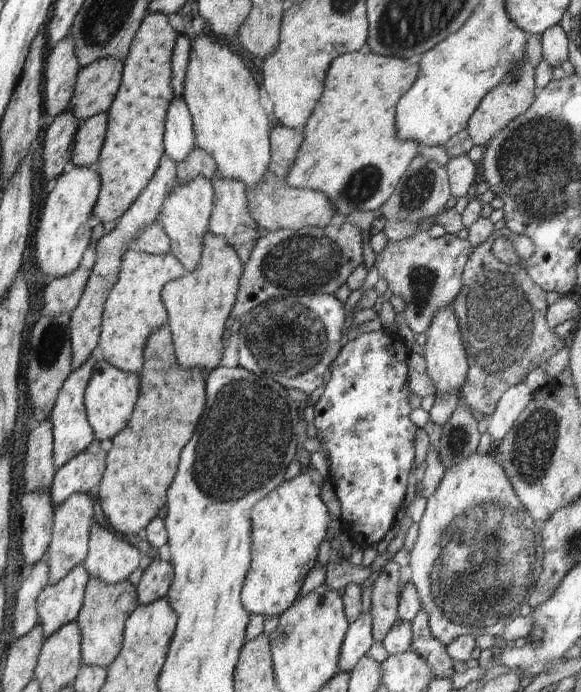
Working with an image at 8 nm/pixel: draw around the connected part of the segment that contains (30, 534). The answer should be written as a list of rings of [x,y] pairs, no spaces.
[[[48,490],[24,493],[20,502],[20,552],[26,570],[44,560],[51,541],[54,509]]]

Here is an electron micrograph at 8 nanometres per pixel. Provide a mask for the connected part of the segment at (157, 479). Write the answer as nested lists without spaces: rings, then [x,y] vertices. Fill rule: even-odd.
[[[169,324],[158,327],[148,335],[143,348],[143,365],[138,372],[139,397],[134,405],[128,426],[111,438],[112,448],[107,452],[105,469],[100,481],[98,500],[111,526],[122,534],[143,534],[145,526],[166,504],[168,486],[172,484],[178,468],[178,456],[188,440],[194,436],[196,424],[206,404],[205,378],[197,368],[182,368],[177,361]]]

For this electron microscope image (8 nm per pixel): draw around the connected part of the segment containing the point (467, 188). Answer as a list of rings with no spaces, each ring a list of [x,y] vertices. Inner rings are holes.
[[[468,155],[452,157],[445,165],[451,188],[451,196],[472,195],[479,178],[476,176],[477,164]]]

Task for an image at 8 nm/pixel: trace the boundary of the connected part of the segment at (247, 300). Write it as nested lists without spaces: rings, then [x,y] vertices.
[[[344,220],[340,226],[335,222],[326,228],[268,231],[257,240],[248,260],[243,263],[243,273],[230,317],[240,320],[243,314],[262,302],[283,296],[316,293],[332,295],[362,263],[362,234]]]

